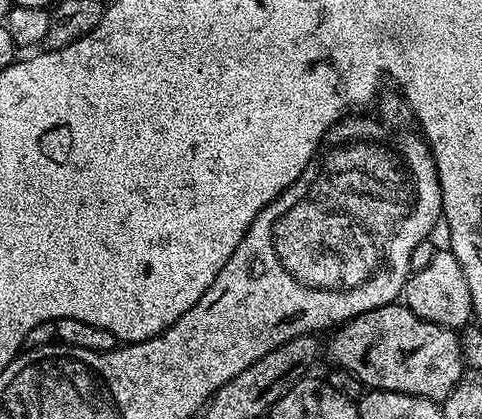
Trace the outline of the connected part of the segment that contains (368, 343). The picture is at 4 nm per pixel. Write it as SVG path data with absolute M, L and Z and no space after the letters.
M404 303L385 304L353 320L347 320L332 333L327 340L327 356L334 361L336 367L345 372L355 374L365 386L376 390L382 388L388 392L402 392L412 396L422 396L428 400L443 402L451 394L451 390L462 383L463 361L461 358L461 338L454 329L441 328L435 322L427 322L419 318Z

